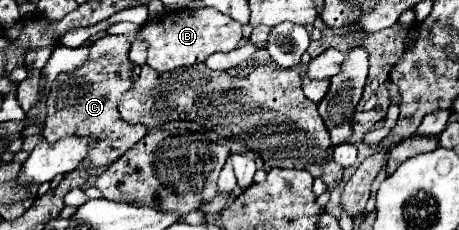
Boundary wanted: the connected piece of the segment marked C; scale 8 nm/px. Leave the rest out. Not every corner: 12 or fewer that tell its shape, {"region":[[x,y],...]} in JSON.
{"region":[[124,35],[100,37],[56,83],[44,139],[100,137],[90,169],[108,167],[148,133],[116,109],[134,65]]}

